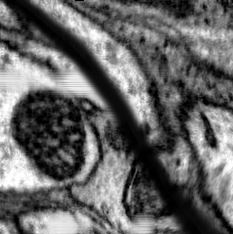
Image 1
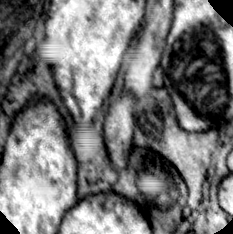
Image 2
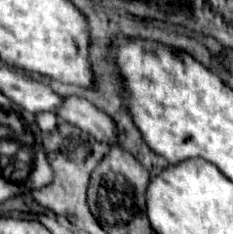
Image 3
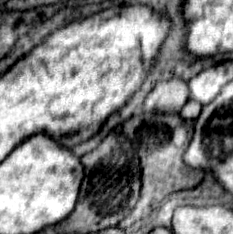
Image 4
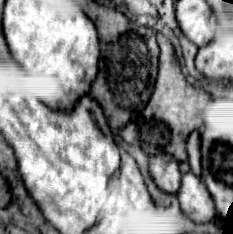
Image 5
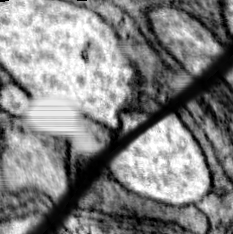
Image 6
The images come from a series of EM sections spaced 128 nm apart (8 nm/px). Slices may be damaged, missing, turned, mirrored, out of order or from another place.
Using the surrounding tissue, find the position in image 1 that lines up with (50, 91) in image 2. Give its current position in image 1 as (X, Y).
(132, 70)

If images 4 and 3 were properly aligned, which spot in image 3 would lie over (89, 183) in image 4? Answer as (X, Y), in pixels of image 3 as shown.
(134, 194)

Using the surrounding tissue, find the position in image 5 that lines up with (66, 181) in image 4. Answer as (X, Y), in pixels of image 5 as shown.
(81, 50)

